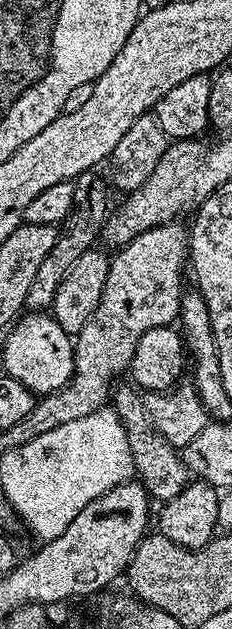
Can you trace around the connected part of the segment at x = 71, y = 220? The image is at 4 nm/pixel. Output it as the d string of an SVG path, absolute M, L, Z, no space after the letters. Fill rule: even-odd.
M98 172L82 173L75 178L73 184L73 203L69 215L62 221L61 228L58 230L53 251L45 255L45 260L41 262L41 267L37 271L37 276L33 278L33 283L29 287L26 308L31 311L50 310L53 303L53 295L57 295L57 287L61 287L61 279L69 275L69 267L77 263L85 251L89 251L100 240L103 232L103 222L109 216L107 209L107 189L109 185L106 180L98 177Z

